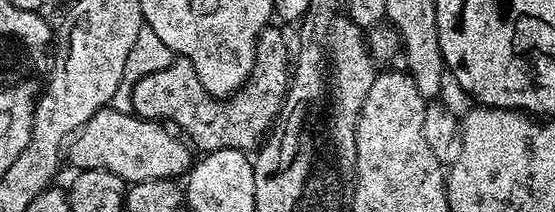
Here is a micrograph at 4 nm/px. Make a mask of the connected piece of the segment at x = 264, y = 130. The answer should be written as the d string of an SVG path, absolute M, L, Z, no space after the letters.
M275 27L260 32L256 41L256 62L248 82L227 99L211 97L202 87L191 63L173 59L162 71L138 79L132 89L131 112L148 121L162 121L175 127L197 150L200 148L201 154L219 149L255 150L279 118L288 97L290 77L286 69L284 73L287 53L288 41Z

